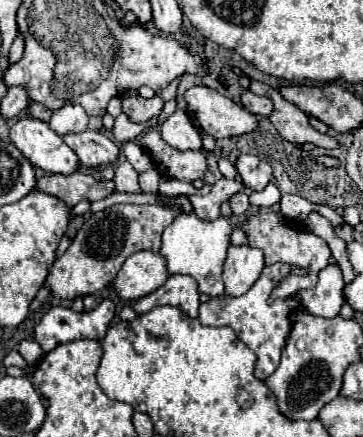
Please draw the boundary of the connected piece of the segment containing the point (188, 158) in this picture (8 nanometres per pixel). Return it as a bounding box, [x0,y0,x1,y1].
[139,129,207,183]

